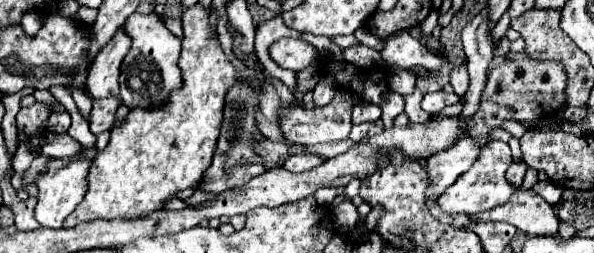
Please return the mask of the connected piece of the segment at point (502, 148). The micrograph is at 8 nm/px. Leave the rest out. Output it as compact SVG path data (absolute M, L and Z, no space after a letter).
M491 140L487 144L487 148L481 152L481 158L477 158L477 162L441 194L437 204L447 214L479 214L483 210L501 206L503 202L509 202L511 194L521 190L521 186L509 186L509 182L505 178L505 170L509 168L509 162L511 162L509 144Z

